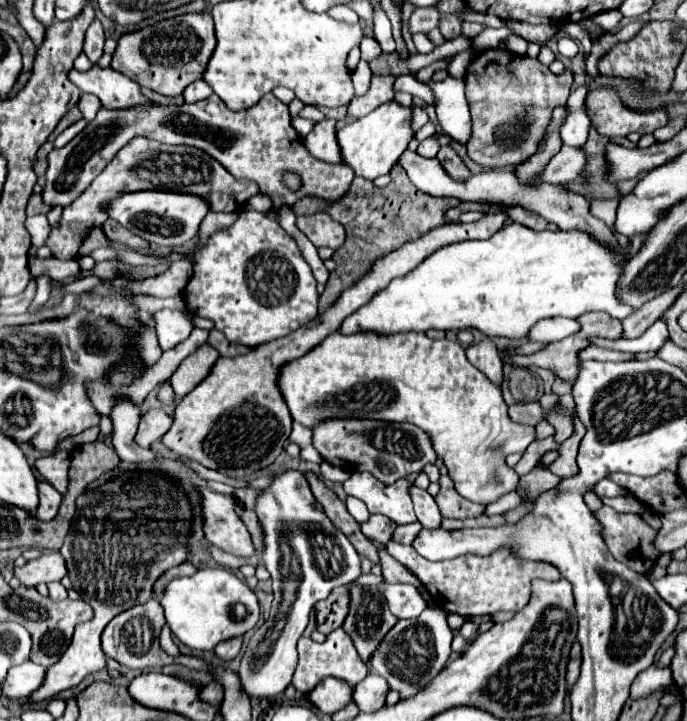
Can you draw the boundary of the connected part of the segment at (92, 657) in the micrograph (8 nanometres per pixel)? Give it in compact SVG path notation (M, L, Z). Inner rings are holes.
M123 465L117 471L119 473L109 477L103 485L87 489L83 495L79 495L75 517L71 519L69 533L61 547L61 555L65 557L71 585L73 589L77 589L81 599L93 607L95 615L91 621L77 625L67 653L61 657L61 661L49 667L49 673L45 675L45 685L41 685L41 689L37 689L37 693L33 693L33 697L29 697L27 703L37 703L47 697L53 697L65 689L79 685L89 673L105 669L105 653L101 651L99 637L107 627L107 623L115 615L135 605L147 603L153 597L155 581L171 567L177 567L189 559L187 537L193 521L193 507L187 501L187 491L177 485L175 477L165 473L157 473L151 469L125 469Z

